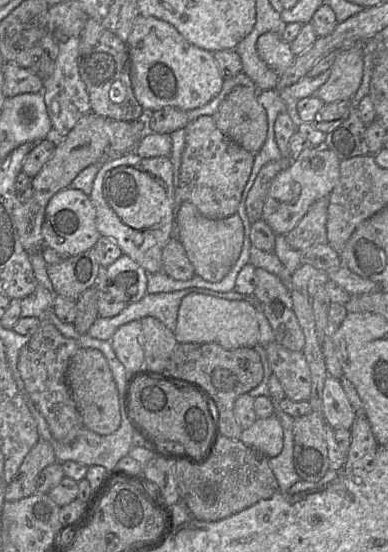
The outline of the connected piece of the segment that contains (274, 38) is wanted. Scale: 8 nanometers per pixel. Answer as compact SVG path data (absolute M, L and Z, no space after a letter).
M274 32L262 34L257 39L256 49L261 60L279 76L291 67L296 58L290 44Z

